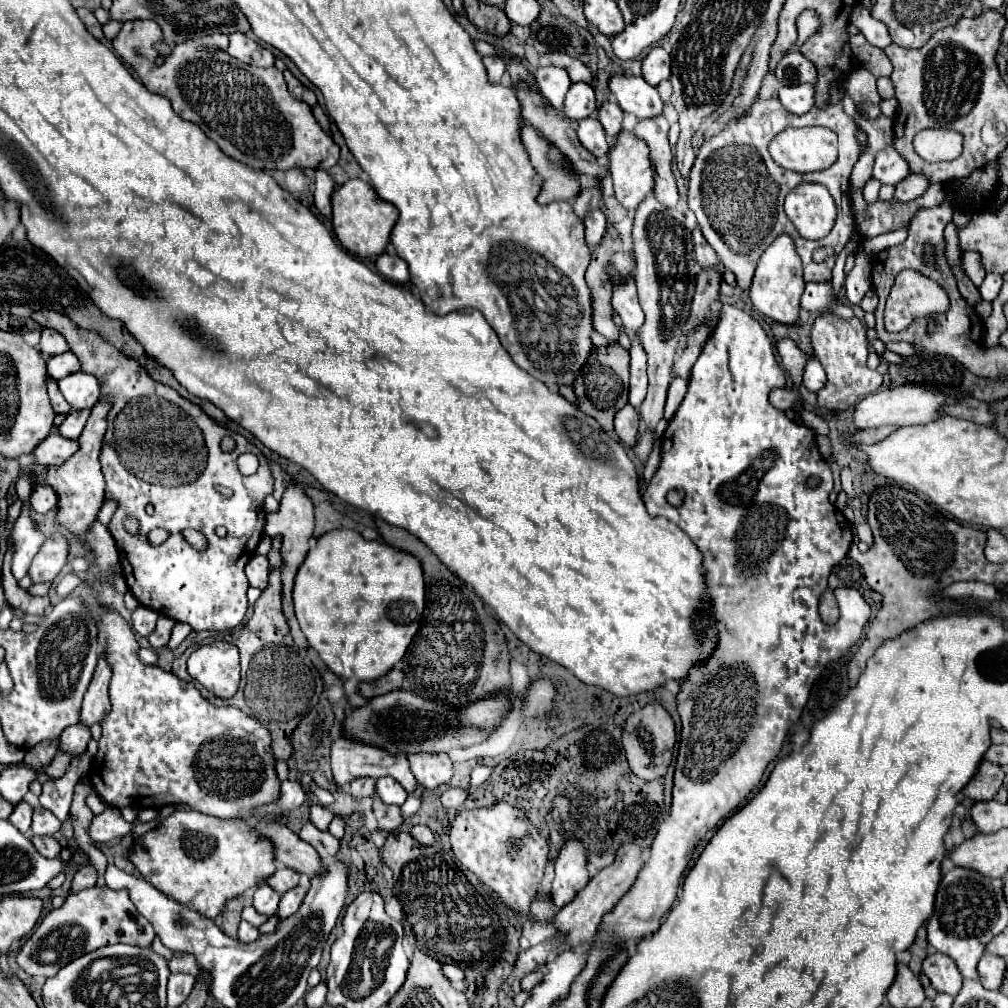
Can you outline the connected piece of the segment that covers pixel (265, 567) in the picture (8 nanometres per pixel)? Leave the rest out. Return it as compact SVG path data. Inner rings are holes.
M253 555L249 563L245 565L245 575L249 579L251 587L265 589L267 587L267 577L269 577L269 561L263 555Z

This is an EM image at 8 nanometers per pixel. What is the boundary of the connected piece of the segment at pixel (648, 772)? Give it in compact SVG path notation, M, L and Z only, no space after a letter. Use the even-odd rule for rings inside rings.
M649 703L645 707L641 707L639 711L631 713L625 721L623 727L623 749L627 753L627 761L629 761L629 769L645 779L645 781L653 781L653 779L661 779L665 775L665 769L671 763L673 757L673 747L675 747L675 725L671 715L659 705L659 703Z

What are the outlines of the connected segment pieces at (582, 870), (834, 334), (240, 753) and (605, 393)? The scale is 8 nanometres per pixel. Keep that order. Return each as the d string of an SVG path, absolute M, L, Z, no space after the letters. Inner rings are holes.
M579 839L565 841L555 861L555 879L551 885L551 899L557 907L567 905L589 881L585 847Z
M817 315L811 325L809 337L813 345L813 357L823 365L827 373L827 385L821 391L817 391L817 403L821 407L851 409L859 401L859 395L875 393L881 387L883 377L867 367L865 327L857 317L843 321L833 319L833 315Z
M103 609L97 629L101 655L105 655L105 661L113 671L109 683L111 713L101 721L103 735L99 739L99 753L87 775L93 789L107 805L117 809L189 805L195 811L223 819L239 813L251 815L253 807L271 803L279 797L279 779L275 775L269 731L265 731L259 721L235 707L213 707L191 683L181 681L169 671L141 663L137 659L139 643L135 633L117 611ZM133 785L145 795L133 795Z
M611 341L607 347L593 347L583 371L579 371L573 383L573 391L577 395L577 409L591 415L605 431L611 431L615 413L627 405L629 351L619 341Z

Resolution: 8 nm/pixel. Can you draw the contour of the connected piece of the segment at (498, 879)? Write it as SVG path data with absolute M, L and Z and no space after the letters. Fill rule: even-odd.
M497 801L491 807L459 811L451 823L449 841L463 867L475 873L477 879L487 885L511 911L537 921L531 913L531 905L539 899L539 887L549 861L549 843L539 829L533 827L527 813L507 801Z

